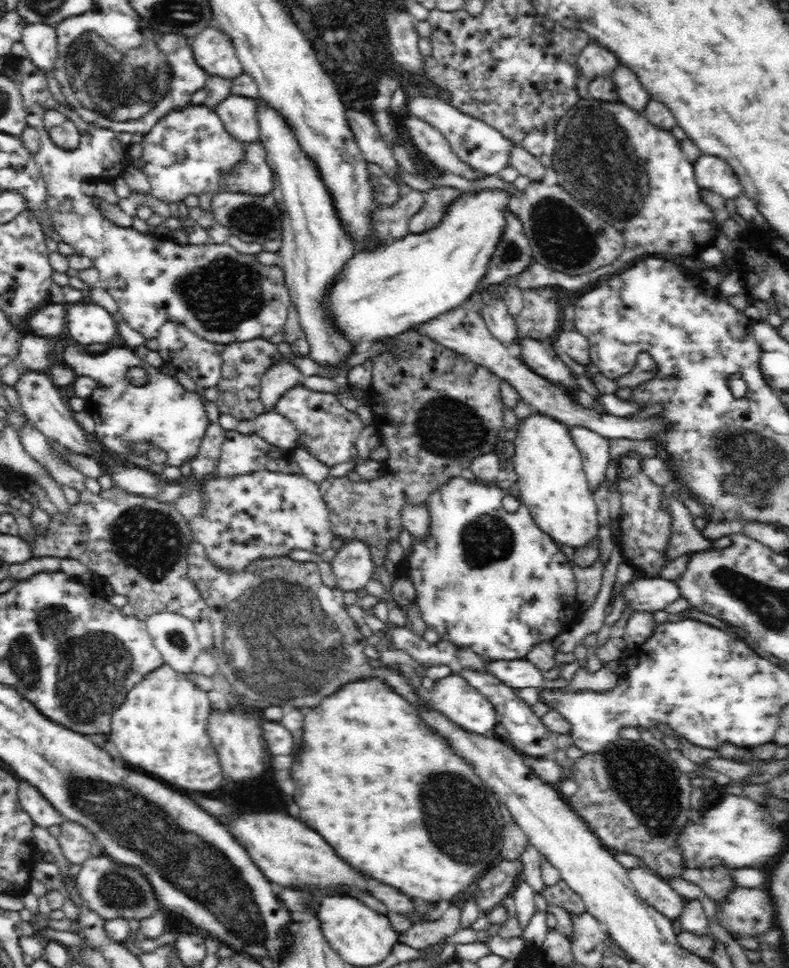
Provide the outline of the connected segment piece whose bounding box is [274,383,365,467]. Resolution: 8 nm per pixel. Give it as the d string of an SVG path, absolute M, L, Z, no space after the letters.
M298 384L277 401L274 410L291 420L298 429L298 444L326 466L332 467L352 460L357 454L356 440L365 427L361 418L342 406L336 394L313 392Z

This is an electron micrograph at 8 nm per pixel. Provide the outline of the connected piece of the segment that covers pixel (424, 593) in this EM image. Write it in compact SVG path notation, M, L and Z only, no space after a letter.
M456 477L443 482L440 487L432 491L432 494L424 503L430 515L428 534L422 540L413 538L412 550L404 558L403 566L399 573L399 575L407 577L412 581L417 592L414 601L427 628L436 631L436 634L439 634L439 638L442 640L448 640L448 642L452 642L452 644L460 648L470 648L486 662L526 659L528 652L532 650L534 644L538 644L538 642L551 642L555 636L562 634L562 632L574 624L582 611L577 599L577 586L572 562L562 553L555 540L549 534L540 530L540 527L532 519L527 506L520 504L515 512L508 512L502 507L502 498L510 493L517 495L515 487L512 489L502 489L497 487L495 483L484 485L476 480L468 480L462 477Z

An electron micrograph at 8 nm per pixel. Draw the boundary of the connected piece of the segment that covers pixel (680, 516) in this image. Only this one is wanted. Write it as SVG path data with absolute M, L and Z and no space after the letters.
M676 497L669 498L670 515L672 515L672 524L670 524L670 541L666 546L666 559L673 561L682 554L688 552L704 551L708 546L709 540L706 539L699 529L694 525L692 513L686 509L682 501Z

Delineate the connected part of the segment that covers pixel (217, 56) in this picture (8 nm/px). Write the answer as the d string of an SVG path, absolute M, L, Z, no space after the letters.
M214 25L190 38L196 62L206 69L209 76L232 80L243 73L243 66L236 55L230 35Z

